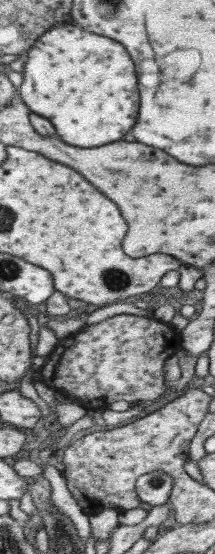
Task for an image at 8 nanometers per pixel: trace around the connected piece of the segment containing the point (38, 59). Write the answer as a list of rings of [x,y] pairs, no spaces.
[[[69,21],[45,30],[40,38],[32,43],[32,47],[28,48],[25,55],[26,58],[22,62],[22,81],[19,92],[16,92],[18,99],[30,113],[48,118],[62,142],[72,144],[76,148],[102,146],[120,140],[136,124],[138,90],[134,66],[118,42],[84,32],[76,28],[76,25],[70,26]]]

